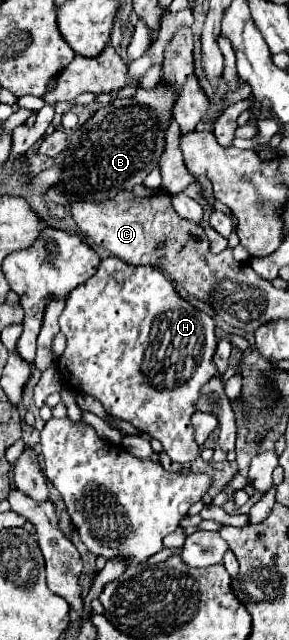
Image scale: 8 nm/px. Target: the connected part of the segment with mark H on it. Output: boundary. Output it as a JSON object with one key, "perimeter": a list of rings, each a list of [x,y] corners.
{"perimeter":[[[110,256],[100,262],[98,272],[88,282],[72,290],[60,316],[60,328],[68,338],[68,346],[58,360],[58,370],[68,386],[98,398],[108,414],[130,422],[134,428],[162,442],[174,462],[184,464],[198,456],[190,418],[196,412],[202,386],[216,376],[214,352],[218,340],[212,316],[184,300],[172,282],[154,266],[128,266],[120,258]]]}

